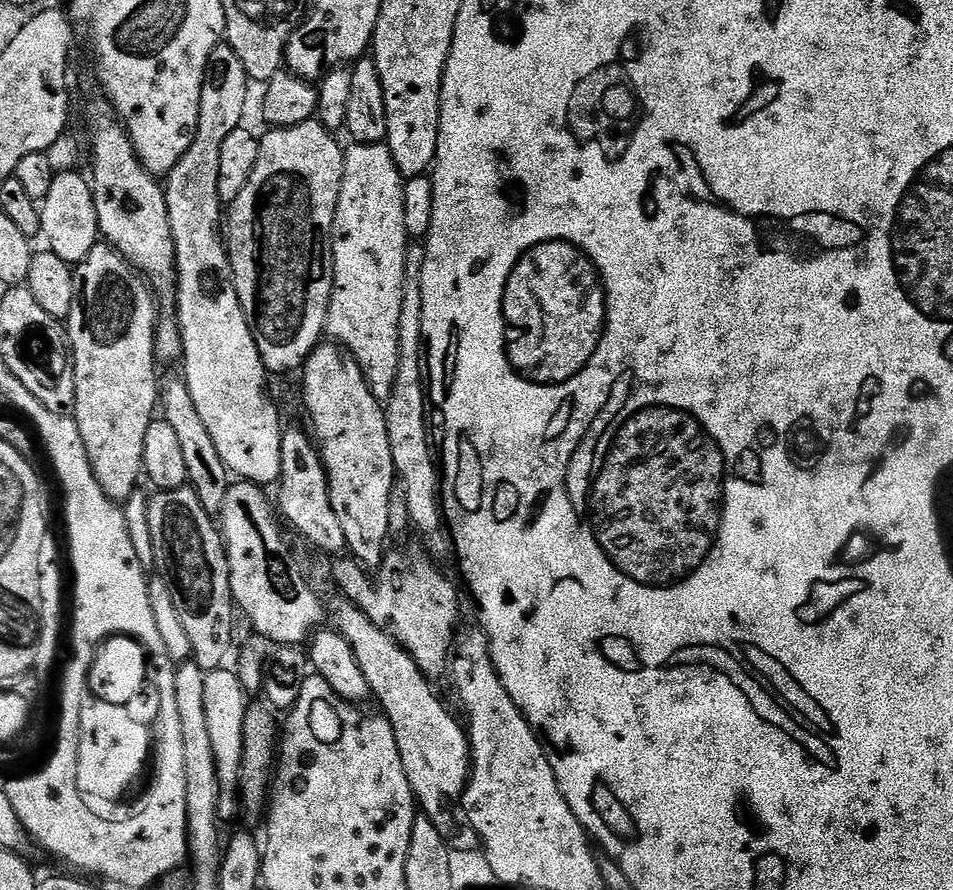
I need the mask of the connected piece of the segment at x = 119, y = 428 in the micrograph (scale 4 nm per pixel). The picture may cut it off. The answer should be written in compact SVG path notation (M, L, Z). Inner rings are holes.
M97 242L90 250L90 254L86 254L83 262L75 265L72 277L74 278L74 302L70 302L70 314L66 321L66 327L68 330L68 342L72 345L72 369L76 375L76 410L74 419L78 426L78 434L82 438L82 446L86 446L86 458L90 460L90 466L94 470L94 478L98 478L102 490L111 500L125 502L141 483L139 480L142 480L144 466L142 462L142 442L146 442L146 430L158 412L160 398L158 379L156 380L156 367L158 367L156 359L158 301L144 277L129 264L128 259L122 253L116 251L107 242Z

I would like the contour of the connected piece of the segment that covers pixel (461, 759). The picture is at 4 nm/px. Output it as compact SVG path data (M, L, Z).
M336 594L332 601L327 601L326 612L332 621L331 627L350 642L354 654L358 658L358 666L362 666L362 674L366 674L366 682L370 682L370 690L374 700L380 703L379 711L390 722L394 730L394 742L398 742L398 754L402 754L402 770L406 770L406 782L410 782L410 790L416 796L419 811L442 834L449 849L458 851L477 851L481 847L480 835L472 828L468 816L464 812L462 797L470 779L470 745L465 725L448 713L448 708L436 697L431 688L429 677L425 676L414 658L392 636L374 626L351 600Z

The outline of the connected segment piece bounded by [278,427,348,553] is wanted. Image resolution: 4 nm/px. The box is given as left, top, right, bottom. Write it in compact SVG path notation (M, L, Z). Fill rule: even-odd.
M298 428L283 429L282 438L282 470L278 481L280 488L280 504L278 500L278 512L286 521L287 527L297 532L304 540L309 540L320 552L340 552L343 553L348 547L346 534L342 534L342 526L338 523L338 517L334 515L334 510L330 506L328 497L328 475L324 472L324 463L320 460L320 454L313 441Z

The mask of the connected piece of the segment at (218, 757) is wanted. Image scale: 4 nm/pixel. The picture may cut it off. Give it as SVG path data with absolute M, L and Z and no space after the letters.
M221 666L205 673L205 719L209 729L210 744L214 749L215 770L219 782L220 796L216 803L216 816L219 821L235 821L240 813L240 800L237 789L241 774L242 750L244 742L243 722L248 707L248 699L241 686L239 675L232 669Z

